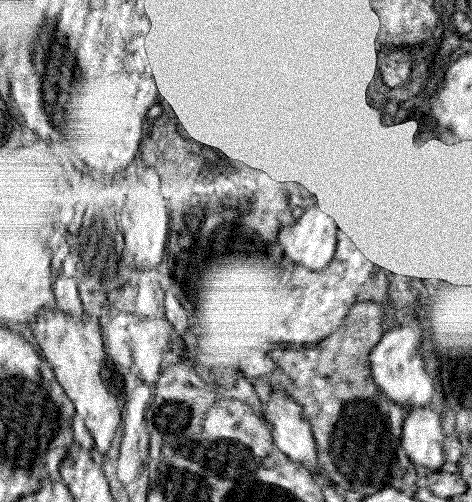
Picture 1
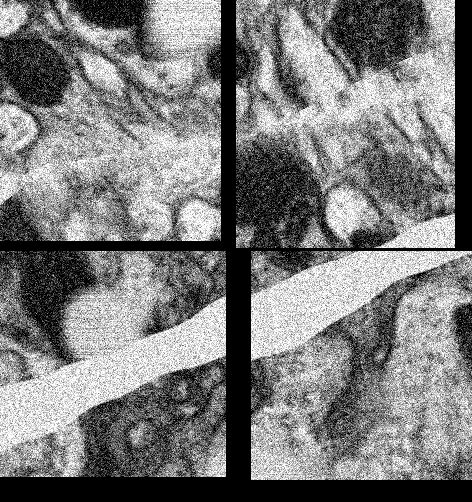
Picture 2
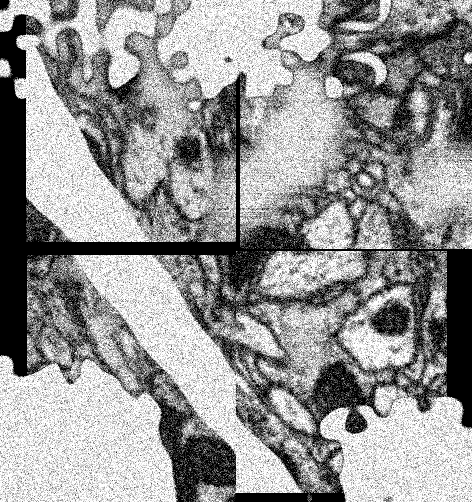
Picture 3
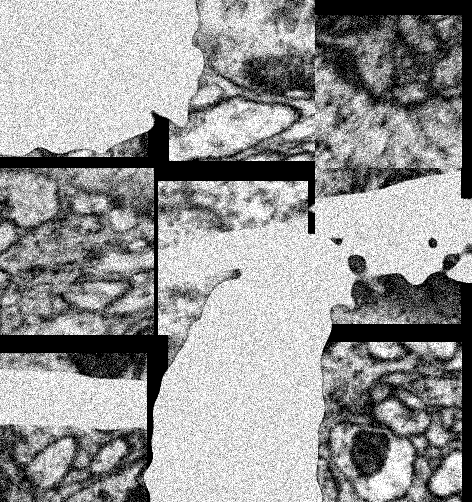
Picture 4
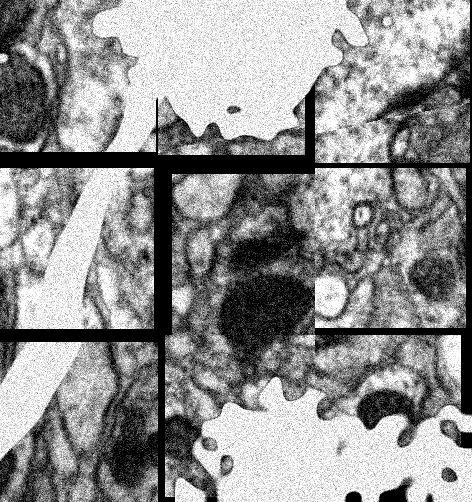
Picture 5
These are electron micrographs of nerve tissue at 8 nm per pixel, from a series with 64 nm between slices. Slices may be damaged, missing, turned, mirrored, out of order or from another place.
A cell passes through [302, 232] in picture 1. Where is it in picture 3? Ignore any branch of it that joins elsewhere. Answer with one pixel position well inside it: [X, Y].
[329, 231]

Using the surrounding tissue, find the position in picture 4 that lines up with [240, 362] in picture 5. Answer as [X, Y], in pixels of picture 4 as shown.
[23, 492]

